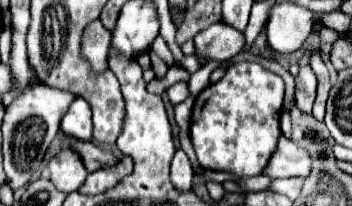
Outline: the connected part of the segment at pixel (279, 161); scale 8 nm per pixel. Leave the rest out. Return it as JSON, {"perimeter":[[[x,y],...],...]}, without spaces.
{"perimeter":[[[279,137],[277,151],[269,161],[269,167],[263,171],[265,175],[279,179],[279,177],[307,177],[311,175],[311,155],[307,149],[297,147],[293,141]]]}

